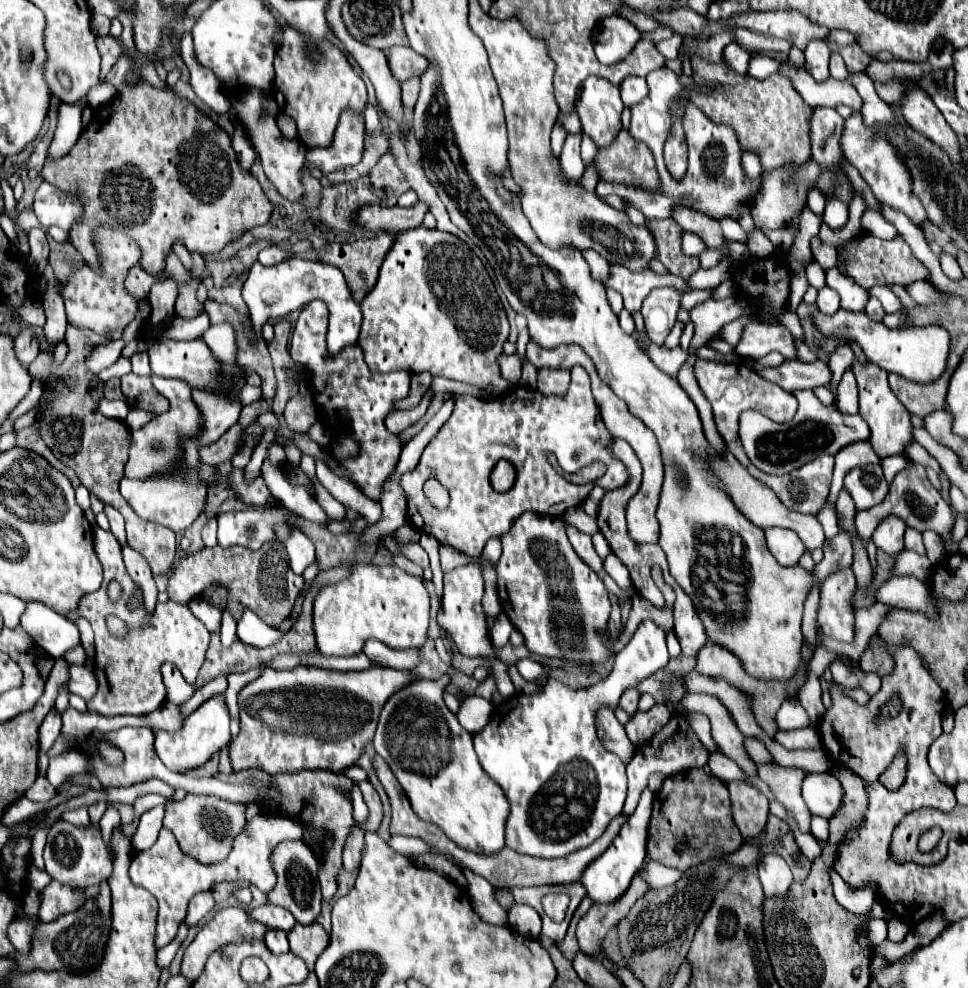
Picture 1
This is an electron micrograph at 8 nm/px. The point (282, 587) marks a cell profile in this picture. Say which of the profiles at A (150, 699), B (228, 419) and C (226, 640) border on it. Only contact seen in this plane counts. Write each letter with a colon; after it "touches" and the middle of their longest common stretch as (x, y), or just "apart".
A: touches (178, 602)
B: apart
C: touches (231, 614)

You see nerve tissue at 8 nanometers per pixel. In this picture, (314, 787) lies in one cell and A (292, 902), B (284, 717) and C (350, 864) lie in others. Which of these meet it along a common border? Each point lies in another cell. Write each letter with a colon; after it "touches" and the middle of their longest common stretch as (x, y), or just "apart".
A: touches (319, 884)
B: touches (287, 771)
C: touches (346, 843)

